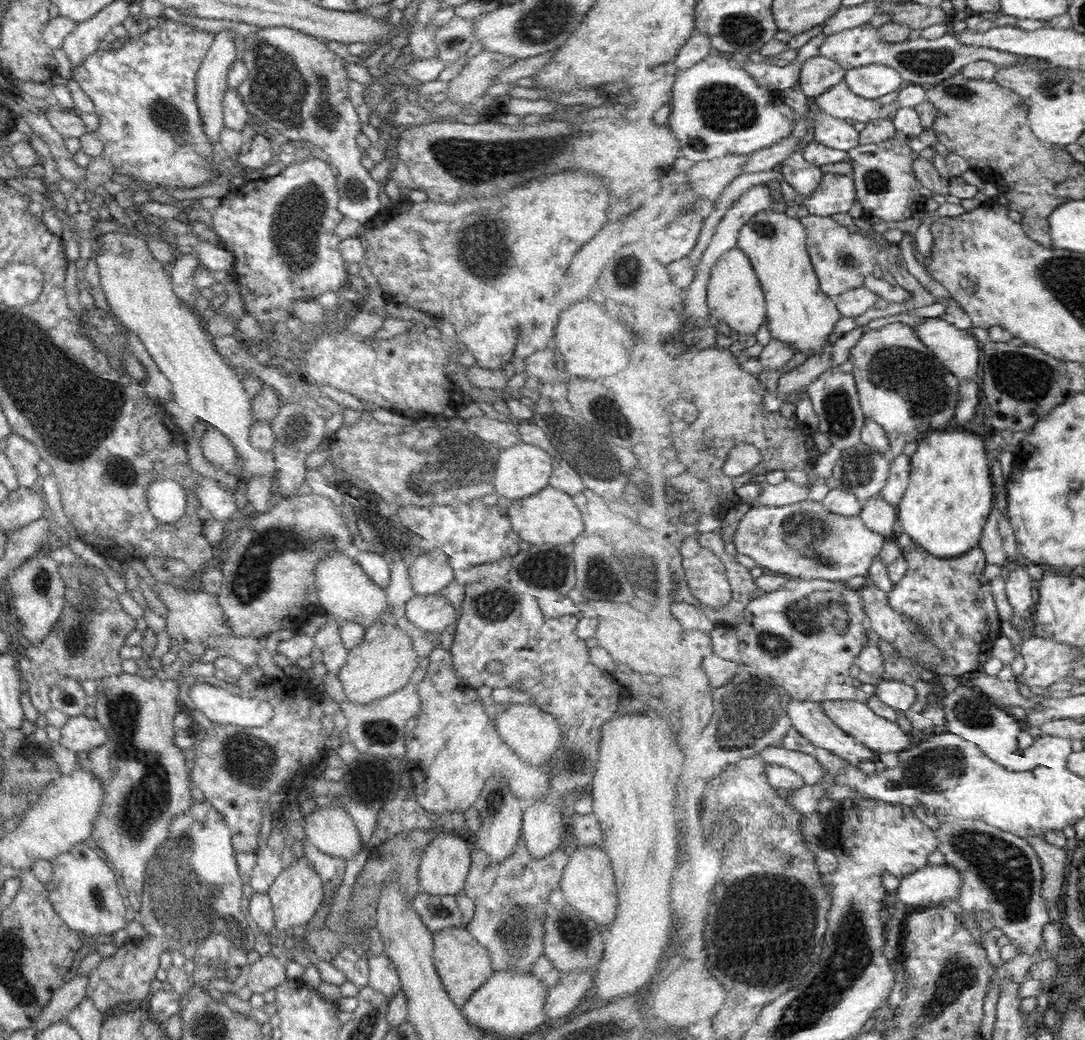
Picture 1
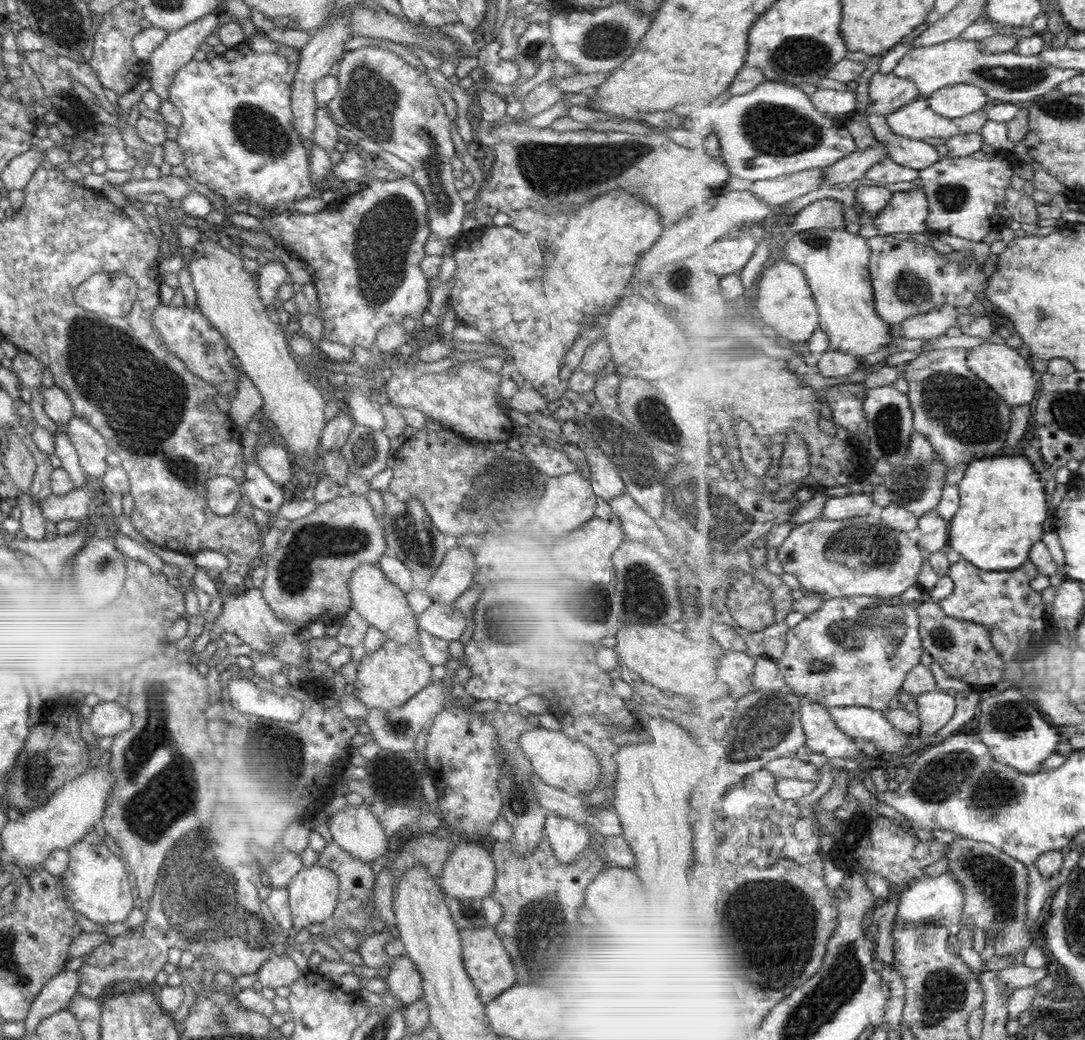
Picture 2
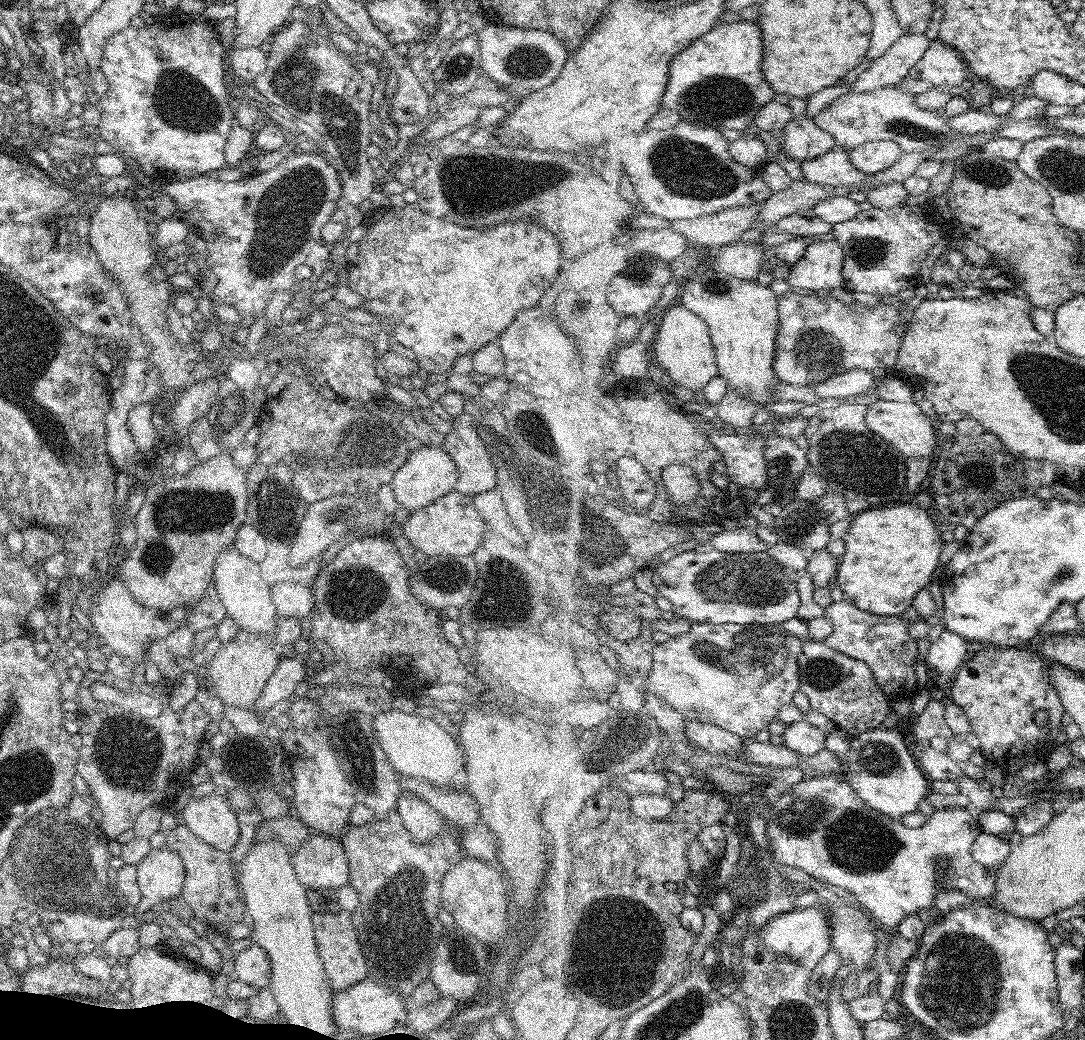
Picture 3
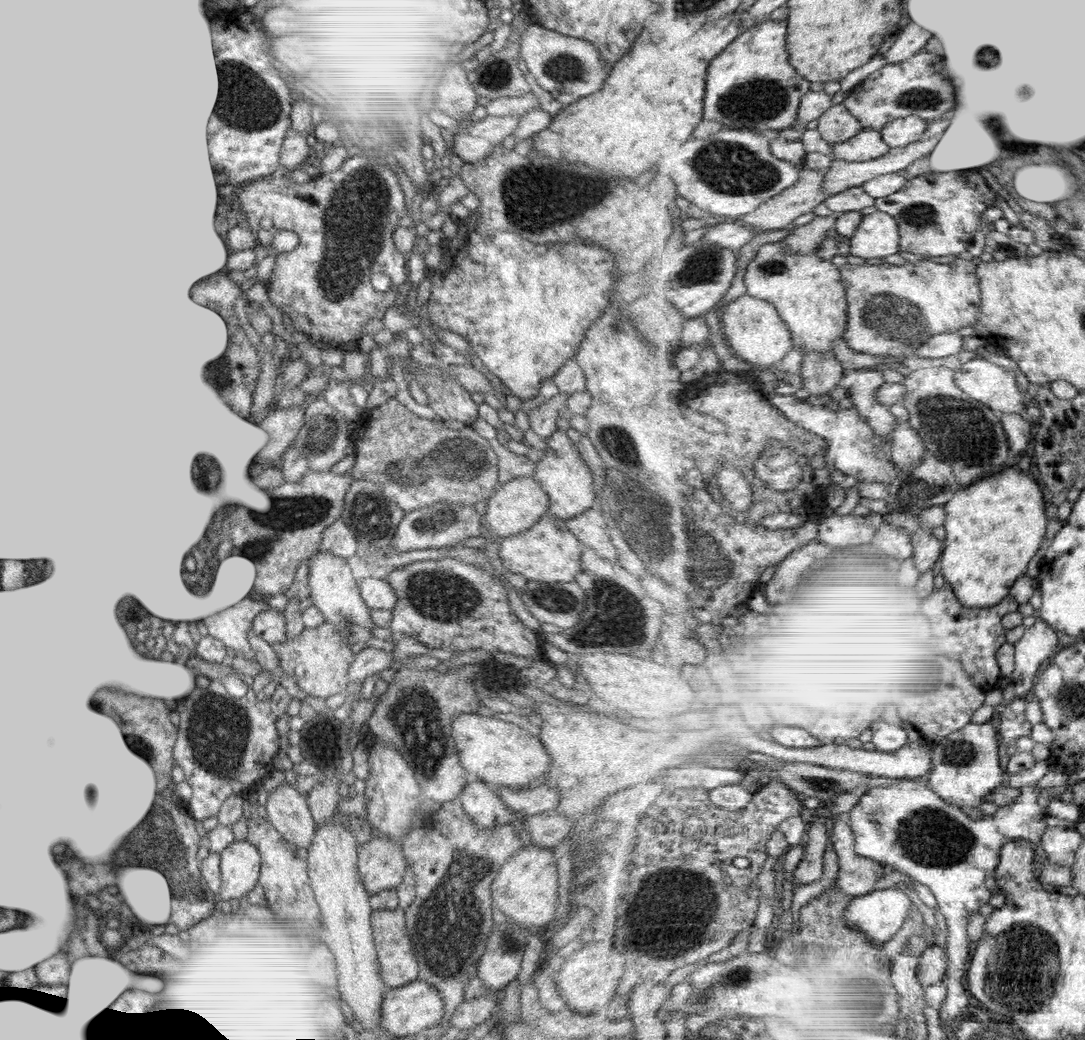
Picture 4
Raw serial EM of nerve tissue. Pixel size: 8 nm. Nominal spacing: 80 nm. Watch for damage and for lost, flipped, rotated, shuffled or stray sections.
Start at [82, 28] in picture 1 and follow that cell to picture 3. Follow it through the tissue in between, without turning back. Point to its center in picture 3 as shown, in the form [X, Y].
[116, 13]

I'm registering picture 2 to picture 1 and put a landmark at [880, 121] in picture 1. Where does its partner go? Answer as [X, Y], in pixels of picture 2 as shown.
[963, 140]

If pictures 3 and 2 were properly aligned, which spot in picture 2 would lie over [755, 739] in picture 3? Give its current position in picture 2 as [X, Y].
[887, 712]

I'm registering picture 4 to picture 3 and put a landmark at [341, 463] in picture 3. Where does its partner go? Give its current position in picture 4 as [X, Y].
[434, 480]

